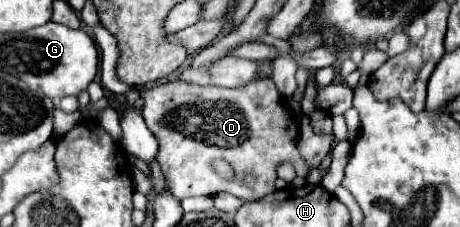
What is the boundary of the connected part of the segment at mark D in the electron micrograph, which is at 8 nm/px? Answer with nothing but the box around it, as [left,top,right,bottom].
[140,80,308,202]

